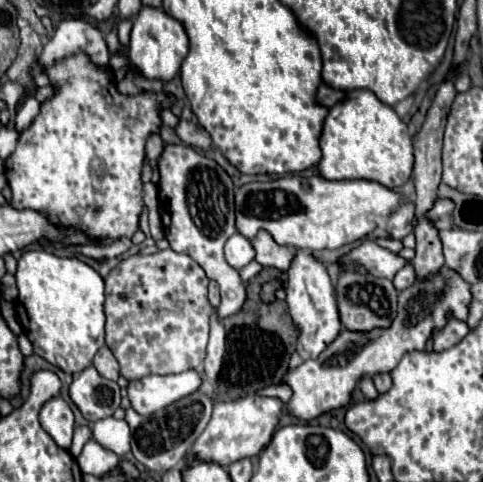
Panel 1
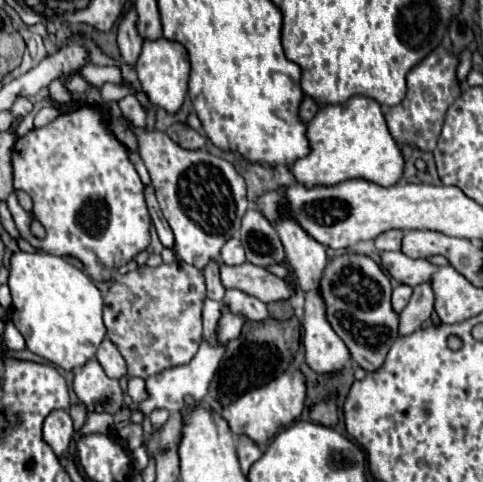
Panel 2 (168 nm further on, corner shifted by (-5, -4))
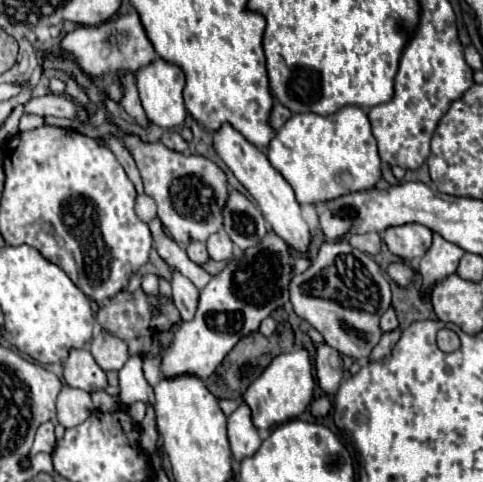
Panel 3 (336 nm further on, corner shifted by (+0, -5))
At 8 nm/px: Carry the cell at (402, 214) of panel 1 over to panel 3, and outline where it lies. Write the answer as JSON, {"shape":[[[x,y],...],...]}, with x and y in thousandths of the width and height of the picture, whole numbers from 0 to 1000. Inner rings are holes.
{"shape":[[[756,483],[756,488],[727,488],[723,504],[743,517],[743,521],[756,521],[764,529],[781,529],[789,521],[789,500],[793,492],[785,483]]]}

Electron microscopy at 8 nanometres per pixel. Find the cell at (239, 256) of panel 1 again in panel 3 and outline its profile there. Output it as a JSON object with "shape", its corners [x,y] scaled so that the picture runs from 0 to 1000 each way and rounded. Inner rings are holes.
{"shape":[[[453,479],[429,496],[429,521],[445,541],[474,541],[482,529],[482,504],[470,496],[466,479]]]}

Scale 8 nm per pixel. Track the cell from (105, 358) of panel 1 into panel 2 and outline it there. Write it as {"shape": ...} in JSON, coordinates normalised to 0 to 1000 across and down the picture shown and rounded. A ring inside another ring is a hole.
{"shape":[[[215,701],[211,714],[203,718],[199,743],[203,743],[203,751],[215,763],[215,772],[228,784],[253,784],[253,780],[261,780],[261,747],[253,743],[248,726],[224,701]]]}

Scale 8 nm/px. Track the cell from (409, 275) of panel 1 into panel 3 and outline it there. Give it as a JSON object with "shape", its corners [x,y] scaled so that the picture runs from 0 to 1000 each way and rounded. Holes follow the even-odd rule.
{"shape":[[[810,633],[793,658],[789,658],[789,683],[793,687],[810,687],[810,683],[822,683],[826,678],[826,666],[822,666],[822,649],[818,649],[818,637]]]}

